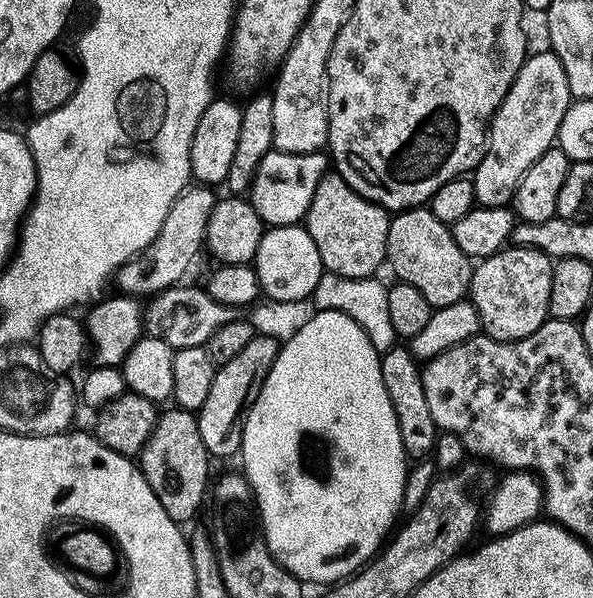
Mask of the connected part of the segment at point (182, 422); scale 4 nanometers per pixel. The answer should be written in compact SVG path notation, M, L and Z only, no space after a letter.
M173 407L170 413L162 412L158 416L155 431L139 458L139 468L159 503L163 503L163 511L182 527L195 520L204 505L206 508L211 493L209 464L211 458L203 443L197 417L180 407Z

